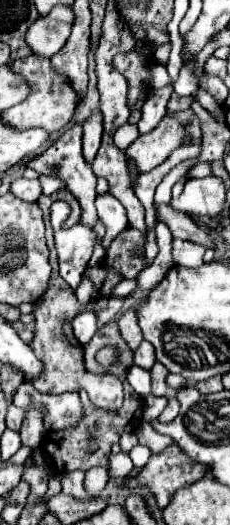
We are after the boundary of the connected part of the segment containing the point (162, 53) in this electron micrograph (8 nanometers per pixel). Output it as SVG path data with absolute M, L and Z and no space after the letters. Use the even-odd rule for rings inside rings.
M168 42L162 45L158 45L155 52L154 58L158 64L166 66L171 53L172 43Z

